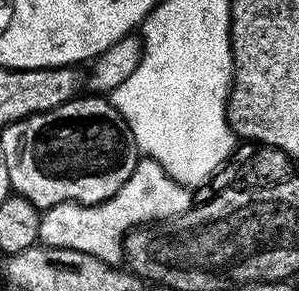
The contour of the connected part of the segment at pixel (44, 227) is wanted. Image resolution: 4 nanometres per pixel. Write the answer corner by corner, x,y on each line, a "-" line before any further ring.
143,157
136,162
133,173
129,173
129,181
125,181
113,197
93,205
62,203
46,208
39,217
39,243
44,247
77,249
115,265
124,258
128,232
136,227
184,215
192,205
193,195
188,188
169,177
157,161

